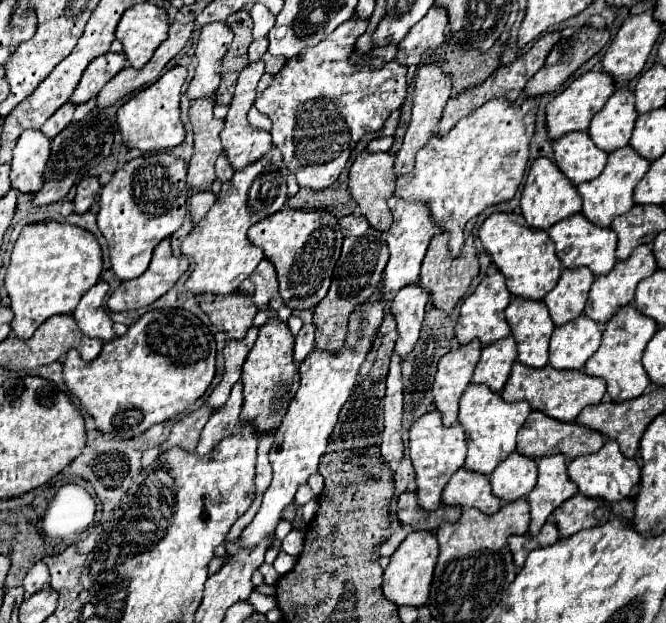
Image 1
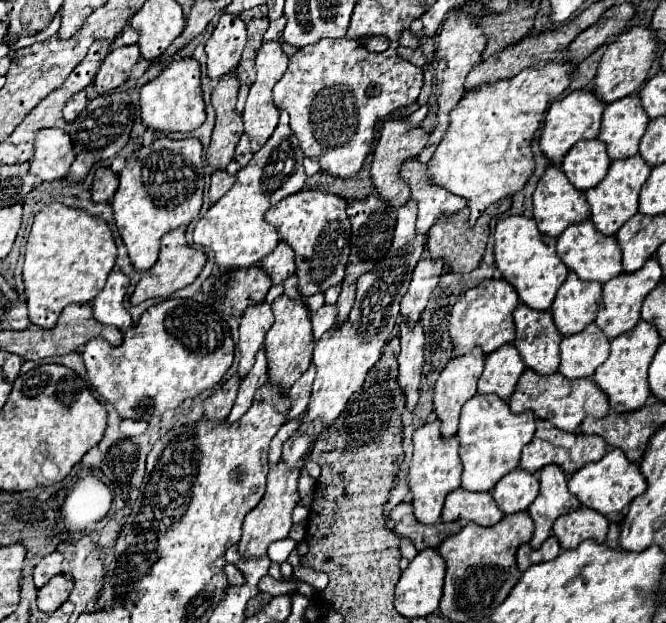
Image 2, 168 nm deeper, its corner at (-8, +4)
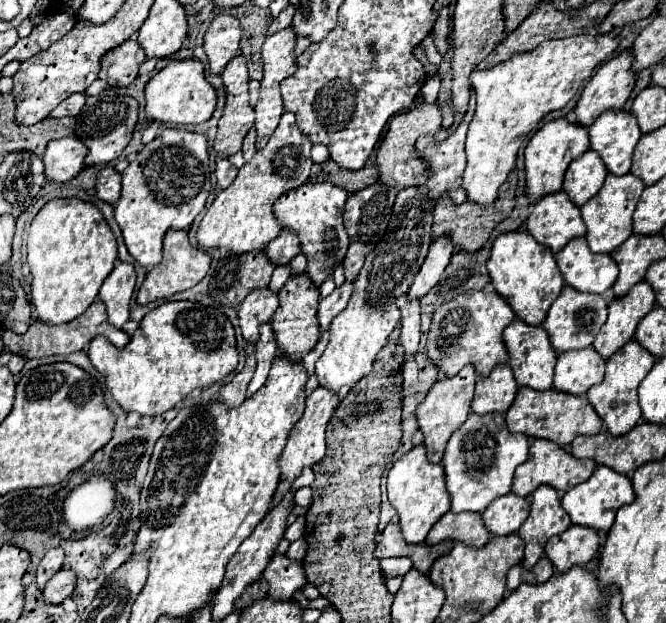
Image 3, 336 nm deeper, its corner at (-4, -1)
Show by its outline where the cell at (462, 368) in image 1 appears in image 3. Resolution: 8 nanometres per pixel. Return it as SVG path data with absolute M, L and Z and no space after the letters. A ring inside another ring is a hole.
M467 365L463 367L463 371L459 371L457 377L451 377L451 379L439 379L431 391L427 393L427 397L423 399L423 403L417 407L415 415L417 415L417 421L419 421L419 429L423 431L423 445L427 449L427 459L431 463L441 463L443 459L443 453L445 453L445 445L449 441L449 437L465 423L465 419L469 417L471 409L471 399L473 399L473 389L475 389L475 367Z

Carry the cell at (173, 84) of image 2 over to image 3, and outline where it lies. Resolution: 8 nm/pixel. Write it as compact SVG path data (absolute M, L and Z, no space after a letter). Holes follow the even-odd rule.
M199 59L169 61L169 65L147 83L145 97L145 113L149 119L177 125L197 125L211 119L217 105L217 93L205 79L205 65Z

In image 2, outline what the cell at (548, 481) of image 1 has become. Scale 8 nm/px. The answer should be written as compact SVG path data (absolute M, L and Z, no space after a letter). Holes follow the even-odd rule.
M547 464L541 470L541 490L535 502L529 506L529 514L535 522L535 534L529 542L533 548L539 548L545 542L545 538L551 536L551 526L561 514L567 514L581 506L581 502L575 496L571 496L567 480L569 478L561 466Z

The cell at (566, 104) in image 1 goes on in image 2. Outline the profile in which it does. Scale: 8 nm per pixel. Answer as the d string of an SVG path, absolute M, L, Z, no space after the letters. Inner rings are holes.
M573 90L565 98L555 100L549 106L549 112L547 112L547 118L545 118L545 124L543 124L543 132L541 132L541 138L539 138L539 146L541 146L543 154L551 162L559 164L563 160L563 154L575 142L579 142L583 138L587 138L587 140L595 138L599 134L599 128L601 128L603 110L605 110L605 102L601 102L593 90Z

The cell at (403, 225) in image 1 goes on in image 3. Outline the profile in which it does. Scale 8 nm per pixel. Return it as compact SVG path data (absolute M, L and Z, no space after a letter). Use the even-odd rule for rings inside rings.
M471 91L471 99L469 99L469 109L465 111L461 123L457 125L457 129L445 139L445 141L439 141L437 135L423 135L419 141L417 141L417 149L419 153L423 153L423 159L427 159L427 163L433 167L431 169L431 175L429 175L429 181L427 181L427 187L431 189L429 195L433 199L439 199L441 193L449 191L449 197L461 205L465 199L467 199L467 193L463 189L463 171L465 171L465 135L467 135L467 129L469 129L469 123L475 115L475 93Z

